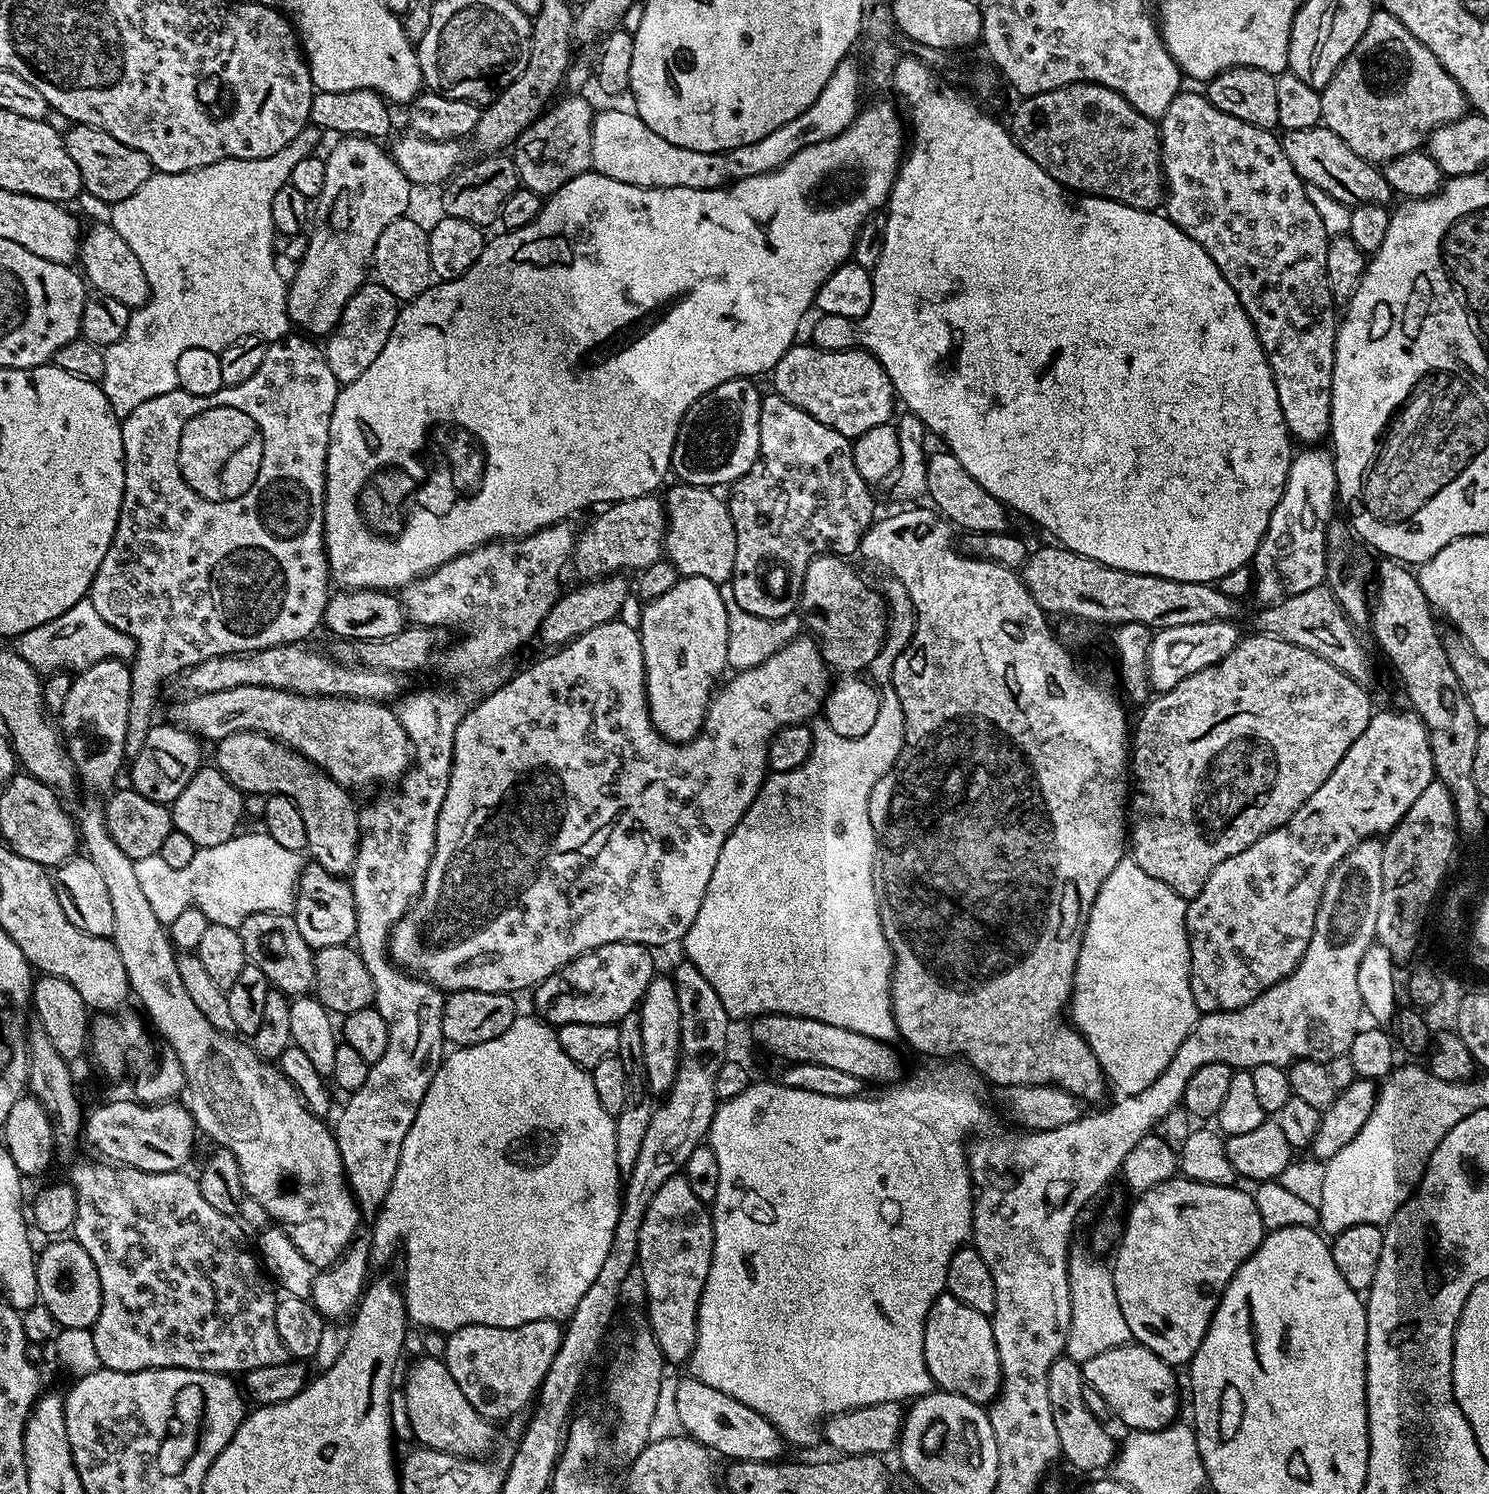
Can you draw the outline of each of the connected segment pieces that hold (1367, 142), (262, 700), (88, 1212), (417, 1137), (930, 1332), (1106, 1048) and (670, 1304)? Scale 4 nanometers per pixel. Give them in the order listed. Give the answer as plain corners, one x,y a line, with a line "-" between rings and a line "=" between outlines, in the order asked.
1383,10
1373,11
1370,26
1366,26
1366,34
1358,38
1358,46
1350,50
1350,54
1334,70
1334,78
1320,92
1321,121
1323,127
1334,130
1358,158
1369,160
1371,164
1383,165
1402,154
1417,151
1427,141
1428,134
1438,126
1454,122
1466,112
1464,91
1446,74
1442,62
1394,18
1394,14
=
234,686
232,690
218,690
216,694
198,694
197,696
184,696
169,710
167,719
175,724
177,728
185,728
197,738
205,741
219,742
235,732
260,732
263,736
268,736
283,744
286,748
291,748
299,756
304,756
312,764
316,765
320,771
325,772
334,782
338,782
344,788
357,790
356,788
368,788
371,784
384,784
380,786
392,786
399,781
400,777
408,771
410,761
413,759
412,746
408,743
406,730
402,730
402,722
397,718
395,711
387,703
376,700
348,700
345,696
303,696
297,692
287,692
281,688
271,688
270,686
=
92,1160
73,1166
70,1183
76,1190
78,1202
74,1238
80,1243
82,1250
90,1254
90,1259
94,1261
94,1266
98,1270
98,1278
102,1282
102,1306
98,1310
96,1323
90,1329
101,1365
119,1372
137,1372
147,1368
185,1368
199,1372
243,1374
255,1368
272,1368
276,1364
289,1363
290,1357
286,1346
282,1346
282,1338
278,1338
278,1326
274,1326
277,1289
266,1275
257,1253
253,1249
252,1252
248,1249
248,1236
239,1224
239,1219
236,1216
222,1214
222,1210
214,1210
214,1206
210,1206
210,1202
202,1198
199,1183
193,1177
191,1180
186,1174
187,1171
147,1172
137,1168
125,1168
111,1162
=
517,1015
516,1021
512,1023
510,1030
506,1030
506,1034
498,1034
498,1038
490,1038
490,1042
482,1042
469,1048
456,1048
445,1055
443,1062
440,1063
440,1069
434,1074
426,1094
418,1106
418,1114
414,1114
414,1122
410,1126
410,1130
406,1130
406,1142
402,1142
402,1154
398,1158
398,1170
394,1174
394,1182
386,1194
384,1205
373,1217
376,1228
371,1230
367,1239
369,1271
374,1274
383,1273
380,1271
393,1260
402,1240
404,1240
404,1284
402,1280
404,1305
408,1311
409,1321
418,1329
447,1334
471,1324
513,1328
514,1326
522,1326
526,1322
538,1322
539,1320
567,1321
568,1317
572,1315
574,1306
578,1306
582,1294
586,1294
590,1282
594,1282
594,1278
598,1278
598,1270
602,1270
602,1262
606,1262
608,1248
612,1245
612,1225
620,1217
620,1199
622,1197
622,1173
618,1170
618,1158
614,1154
614,1126
616,1121
610,1114
606,1114
606,1110
602,1110
602,1102
598,1102
598,1093
594,1091
591,1071
587,1068
579,1068
574,1062
570,1062
566,1050
562,1050
562,1046
558,1042
556,1028
543,1019
537,1018
535,1015
532,1016
=
946,1290
930,1306
924,1323
924,1361
937,1389
965,1396
981,1406
991,1405
1000,1394
1004,1375
990,1317
970,1310
966,1302
958,1302
=
1125,858
1118,862
1118,866
1114,866
1114,870
1110,870
1110,878
1102,882
1095,900
1086,912
1084,941
1080,944
1080,953
1076,963
1076,980
1072,984
1070,1020
1076,1031
1084,1035
1084,1040
1090,1046
1090,1050
1094,1050
1111,1087
1113,1084
1114,1087
1121,1088
1119,1091
1125,1096
1146,1090
1146,1086
1150,1086
1150,1082
1154,1082
1154,1078
1158,1078
1158,1074
1166,1070
1170,1058
1174,1058
1174,1050
1182,1046
1186,1034
1190,1034
1190,1030
1198,1019
1194,994
1190,994
1190,982
1188,981
1190,958
1188,957
1188,935
1184,929
1185,907
1186,902
1178,894
1174,894
1174,890
1170,890
1166,882
1158,882
1158,878
1150,878
1150,874
1146,874
1146,870
1142,870
1142,866
1138,866
1135,860
=
684,1175
671,1176
666,1178
666,1182
658,1189
658,1194
654,1194
654,1202
646,1206
646,1218
642,1218
642,1234
638,1238
638,1276
644,1279
644,1296
648,1299
648,1320
647,1327
651,1328
658,1346
662,1350
665,1361
669,1365
680,1364
691,1361
692,1351
696,1349
696,1335
698,1334
698,1306
702,1298
702,1290
706,1286
706,1278
710,1274
710,1262
712,1261
712,1251
714,1250
714,1230
712,1229
712,1214
709,1205
703,1204
690,1190
690,1182
686,1182

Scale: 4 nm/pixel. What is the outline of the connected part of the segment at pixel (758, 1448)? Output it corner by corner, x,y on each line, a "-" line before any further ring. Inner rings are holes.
687,1378
676,1388
676,1416
685,1433
703,1444
713,1453
725,1456
725,1461
741,1460
742,1462
773,1463
781,1459
786,1449
786,1441
772,1423
758,1410
750,1406
742,1406
734,1398
722,1394
722,1390
714,1390
714,1386
706,1386
706,1382
695,1378

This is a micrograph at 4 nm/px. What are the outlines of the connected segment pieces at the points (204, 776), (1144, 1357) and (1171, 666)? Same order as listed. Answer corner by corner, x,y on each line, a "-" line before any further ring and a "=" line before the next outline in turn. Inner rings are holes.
202,766
194,774
194,778
190,778
190,782
186,782
186,790
182,790
182,794
178,794
178,798
171,801
172,809
172,826
173,829
182,834
186,834
186,838
190,838
190,842
194,842
197,848
209,848
210,846
222,846
222,842
229,840
231,836
237,835
240,819
245,819
244,812
245,793
241,792
220,773
219,768
215,766
=
1129,1342
1083,1361
1082,1371
1085,1385
1093,1387
1106,1400
1111,1415
1120,1419
1128,1430
1156,1432
1177,1419
1180,1396
1176,1393
1176,1376
1172,1373
1175,1371
1156,1352
=
1215,620
1209,624
1159,629
1148,647
1148,682
1151,691
1163,694
1174,690
1182,678
1190,678
1190,674
1198,674
1198,670
1206,670
1206,666
1214,666
1214,662
1226,658
1226,654
1234,650
1238,639
1234,625
1232,620

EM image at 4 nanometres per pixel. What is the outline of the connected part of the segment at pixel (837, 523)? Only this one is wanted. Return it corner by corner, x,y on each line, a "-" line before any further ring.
769,394
769,396
765,395
761,399
760,413
758,414
758,446
760,447
760,453
754,462
754,466
741,480
737,480
735,484
731,485
730,492
732,492
732,497
727,497
726,500
728,513
732,515
734,534
736,535
734,570
730,581
730,587
732,587
730,600
738,602
738,606
742,606
742,610
754,618
788,620
791,617
791,612
793,614
797,611
805,572
807,567
810,566
812,559
828,553
833,554
833,556
852,558
852,555
855,557
859,553
860,542
866,534
866,530
874,522
874,515
872,516
872,492
868,489
871,488
869,481
864,480
862,474
858,474
858,466
854,466
853,441
847,436
838,434
838,430
830,430
830,426
822,426
822,422
818,422
818,418
810,418
810,414
806,414
806,410
798,410
798,406
786,402
786,398

